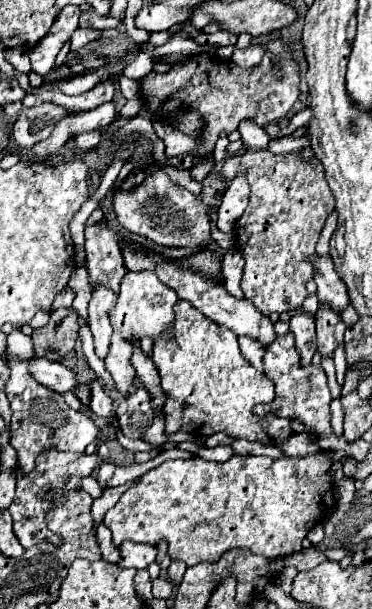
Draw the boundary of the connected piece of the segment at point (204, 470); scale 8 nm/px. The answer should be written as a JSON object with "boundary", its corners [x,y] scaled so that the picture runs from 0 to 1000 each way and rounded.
{"boundary":[[[852,741],[852,744],[836,744],[836,747],[820,747],[820,750],[750,750],[750,754],[728,754],[728,750],[680,750],[680,747],[664,747],[664,750],[648,750],[648,747],[626,747],[616,757],[605,760],[578,760],[578,757],[551,757],[540,750],[513,750],[513,754],[470,754],[470,757],[444,757],[433,760],[427,767],[406,770],[401,777],[390,777],[379,783],[379,793],[368,793],[363,800],[341,803],[325,819],[315,823],[315,829],[304,836],[288,839],[282,846],[282,862],[298,869],[304,875],[304,895],[320,898],[331,888],[363,888],[363,892],[406,892],[406,895],[422,895],[433,885],[444,885],[454,892],[454,911],[460,918],[487,918],[497,921],[508,931],[513,928],[530,928],[540,921],[562,921],[562,924],[578,924],[605,905],[616,901],[637,901],[637,898],[653,898],[653,901],[675,901],[685,911],[707,911],[718,918],[734,918],[734,915],[761,915],[761,911],[777,911],[777,908],[793,908],[793,905],[809,905],[809,888],[820,885],[820,878],[831,875],[836,865],[858,862],[874,846],[890,839],[890,833],[901,833],[901,816],[895,816],[895,793],[884,793],[879,787],[879,777],[895,764],[890,757],[890,741]]]}

